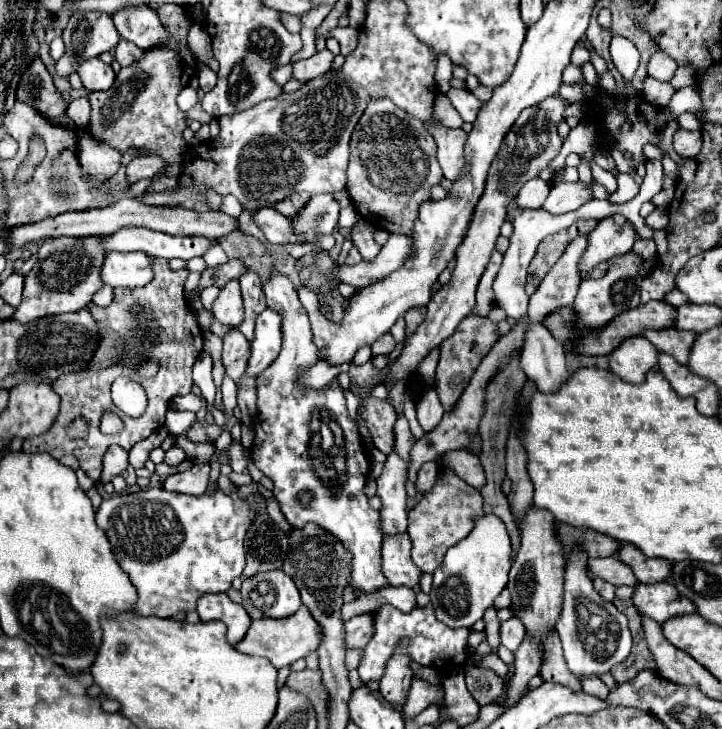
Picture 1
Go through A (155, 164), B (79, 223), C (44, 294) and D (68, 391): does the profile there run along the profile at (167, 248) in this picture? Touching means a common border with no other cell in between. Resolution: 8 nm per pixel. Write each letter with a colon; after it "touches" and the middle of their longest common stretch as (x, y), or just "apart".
A: apart
B: touches (161, 231)
C: touches (103, 244)
D: touches (160, 258)

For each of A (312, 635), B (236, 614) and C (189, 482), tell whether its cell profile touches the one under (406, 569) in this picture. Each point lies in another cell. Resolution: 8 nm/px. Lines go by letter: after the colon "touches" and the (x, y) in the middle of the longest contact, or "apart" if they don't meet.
A: apart
B: apart
C: apart

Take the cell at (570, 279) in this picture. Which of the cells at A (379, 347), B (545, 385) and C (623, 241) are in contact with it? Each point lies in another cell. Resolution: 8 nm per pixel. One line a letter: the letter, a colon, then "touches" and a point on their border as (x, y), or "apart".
A: apart
B: touches (535, 323)
C: touches (579, 259)

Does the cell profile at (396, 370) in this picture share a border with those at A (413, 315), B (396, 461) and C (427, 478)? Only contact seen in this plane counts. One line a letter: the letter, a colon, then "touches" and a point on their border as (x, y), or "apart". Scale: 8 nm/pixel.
A: touches (422, 321)
B: apart
C: apart

